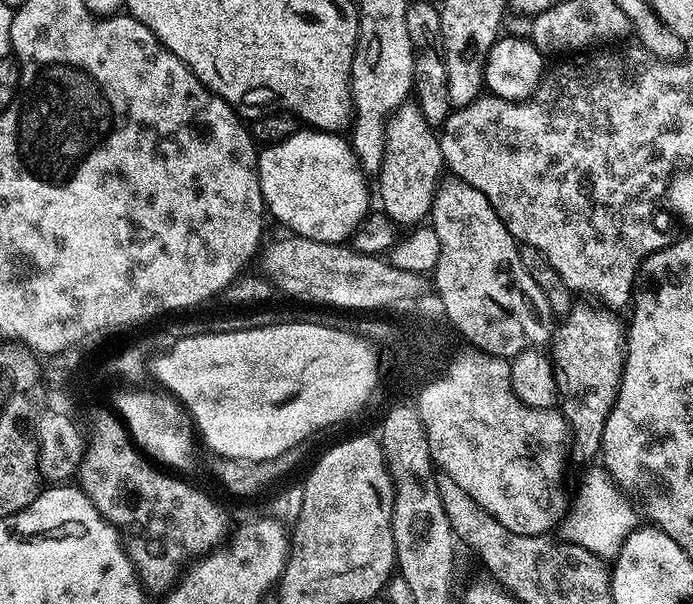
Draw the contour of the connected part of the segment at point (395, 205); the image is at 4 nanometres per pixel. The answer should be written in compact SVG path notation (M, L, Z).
M414 102L397 106L387 119L385 150L378 171L383 211L393 218L399 218L400 215L420 216L423 212L425 215L431 209L436 186L445 168L437 129L428 123Z

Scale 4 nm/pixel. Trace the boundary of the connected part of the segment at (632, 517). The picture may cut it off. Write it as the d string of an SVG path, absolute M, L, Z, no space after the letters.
M589 465L582 478L582 484L567 513L564 516L560 531L561 537L569 544L582 545L597 556L614 558L621 550L627 536L637 528L639 520L631 502L625 497L625 491L604 469L603 465Z

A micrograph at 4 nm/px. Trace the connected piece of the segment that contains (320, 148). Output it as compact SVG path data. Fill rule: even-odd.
M298 130L282 142L261 147L256 169L267 215L271 219L273 216L282 227L289 228L287 231L293 236L344 244L351 241L353 232L370 211L369 177L343 135Z

